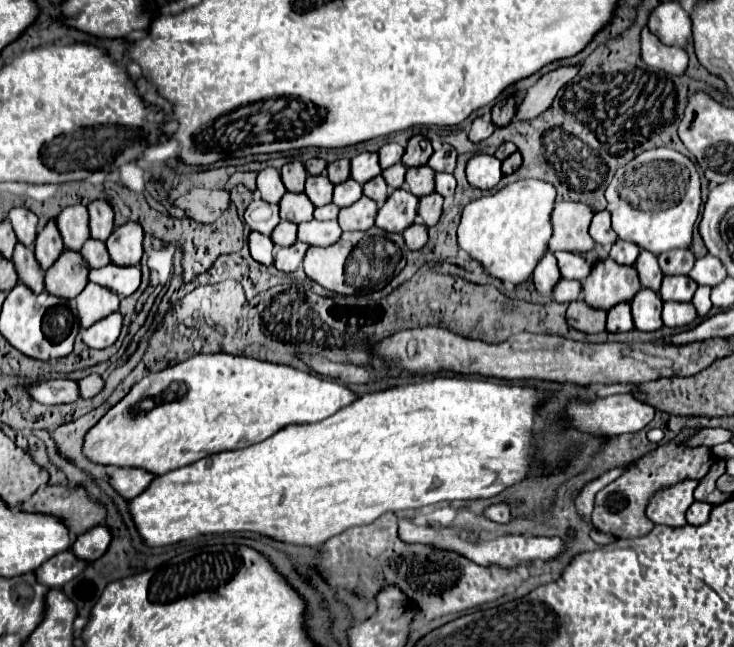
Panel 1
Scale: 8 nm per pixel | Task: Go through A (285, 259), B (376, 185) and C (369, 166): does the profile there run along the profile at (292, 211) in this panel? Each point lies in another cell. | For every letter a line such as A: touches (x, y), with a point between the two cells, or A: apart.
A: apart
B: apart
C: apart

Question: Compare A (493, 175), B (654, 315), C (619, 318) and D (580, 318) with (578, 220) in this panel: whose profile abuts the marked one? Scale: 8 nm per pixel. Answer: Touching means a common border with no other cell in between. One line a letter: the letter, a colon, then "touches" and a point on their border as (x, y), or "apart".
A: apart
B: apart
C: apart
D: apart

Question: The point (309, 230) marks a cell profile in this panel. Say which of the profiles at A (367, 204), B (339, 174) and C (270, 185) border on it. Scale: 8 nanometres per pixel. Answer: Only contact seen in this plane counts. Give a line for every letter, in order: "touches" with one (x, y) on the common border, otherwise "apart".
A: touches (339, 225)
B: apart
C: apart

